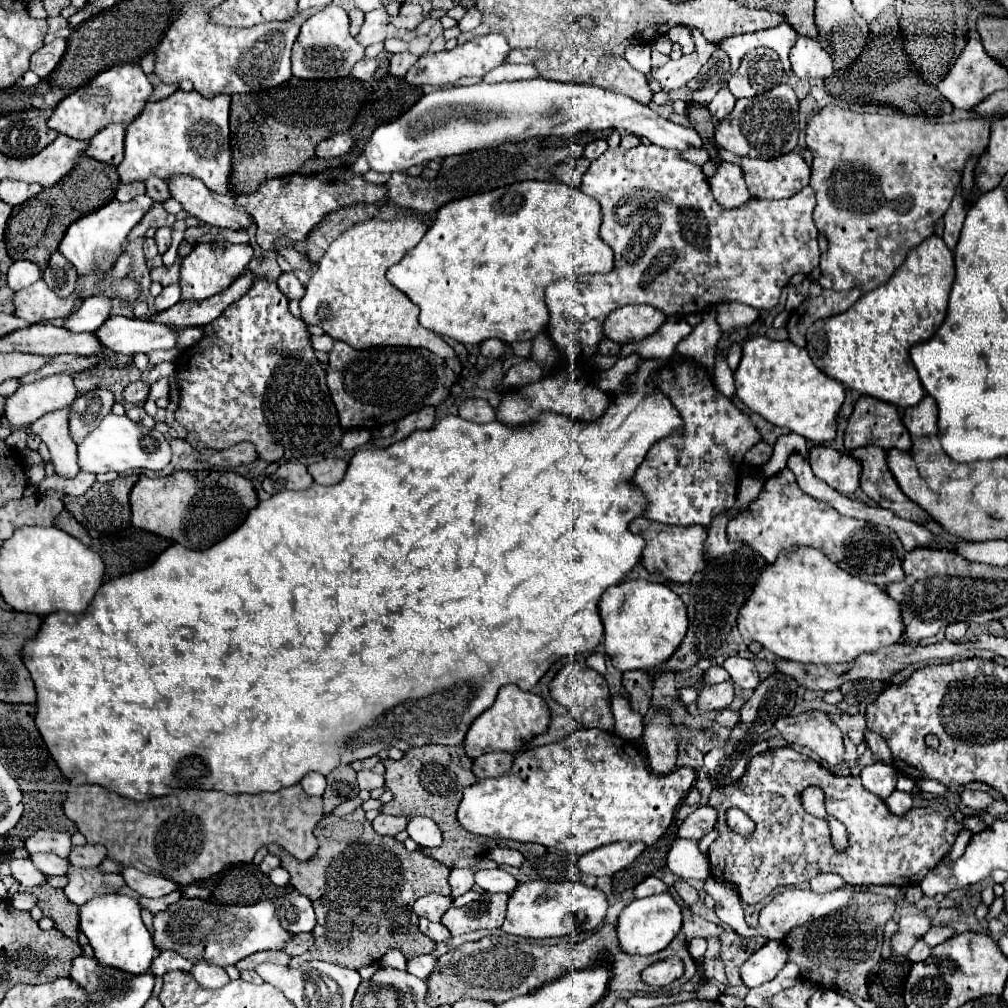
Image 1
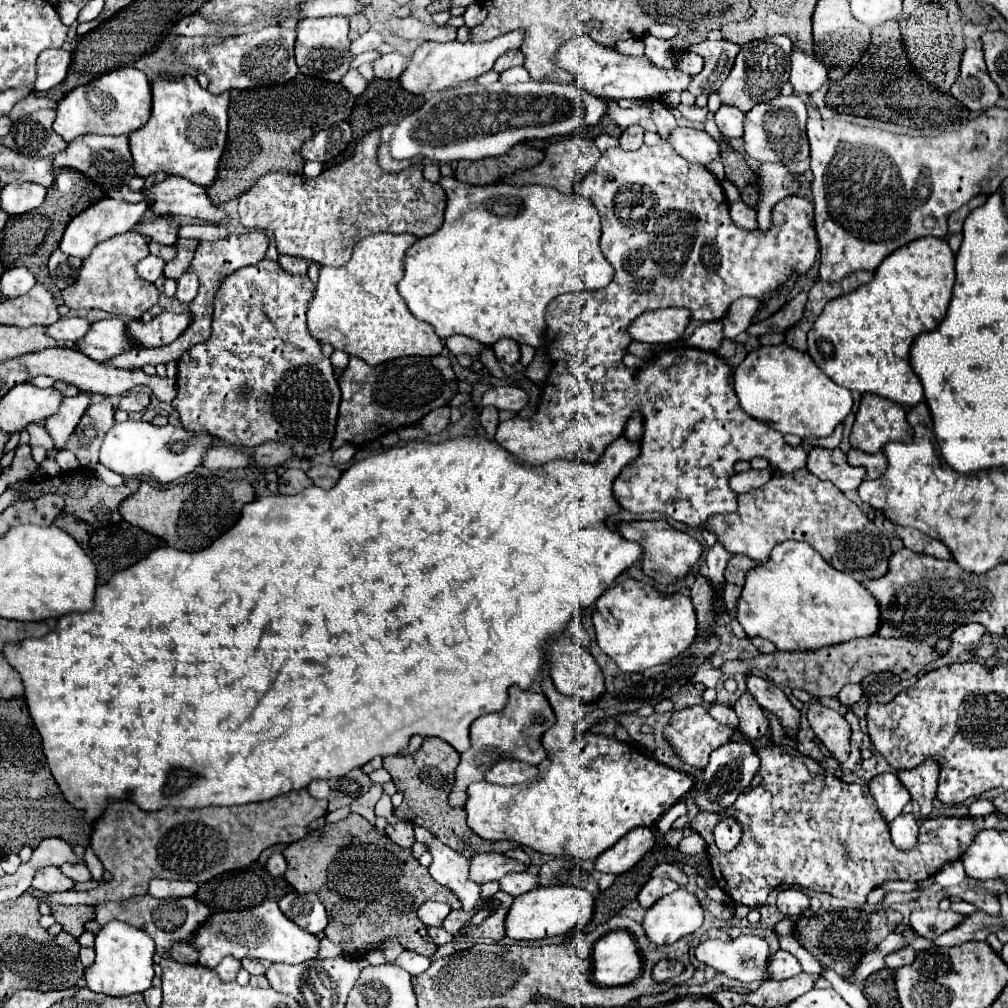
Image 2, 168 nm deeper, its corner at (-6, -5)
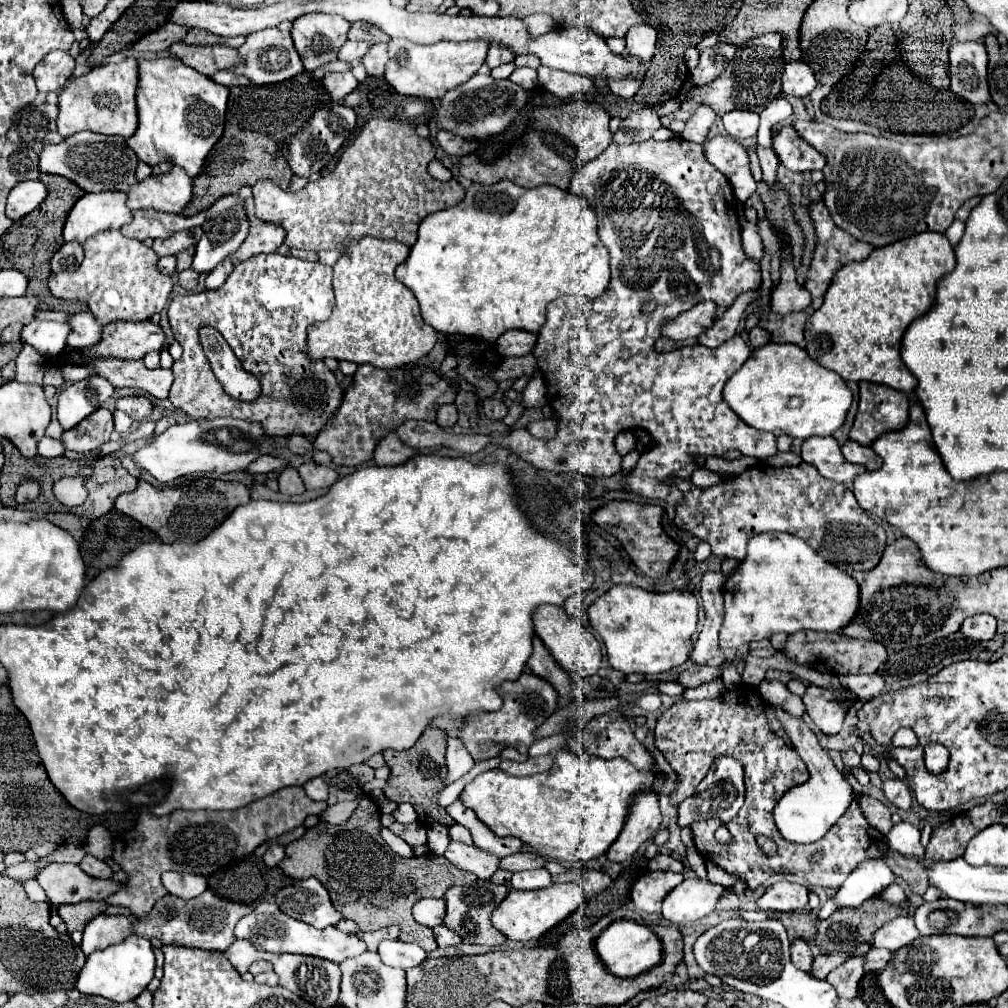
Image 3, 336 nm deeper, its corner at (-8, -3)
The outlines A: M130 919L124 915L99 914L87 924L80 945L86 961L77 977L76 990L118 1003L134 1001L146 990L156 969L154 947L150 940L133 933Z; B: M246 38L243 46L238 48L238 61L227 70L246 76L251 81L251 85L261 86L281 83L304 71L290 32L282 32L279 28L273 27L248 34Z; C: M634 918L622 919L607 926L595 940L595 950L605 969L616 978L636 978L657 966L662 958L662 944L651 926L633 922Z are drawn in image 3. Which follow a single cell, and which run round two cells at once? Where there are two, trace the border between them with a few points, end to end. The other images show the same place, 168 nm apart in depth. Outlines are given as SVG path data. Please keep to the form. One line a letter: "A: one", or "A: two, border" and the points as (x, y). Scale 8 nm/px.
A: two, border (133, 933), (130, 933), (118, 942), (111, 942), (102, 949), (93, 951), (86, 957)
B: one
C: one

